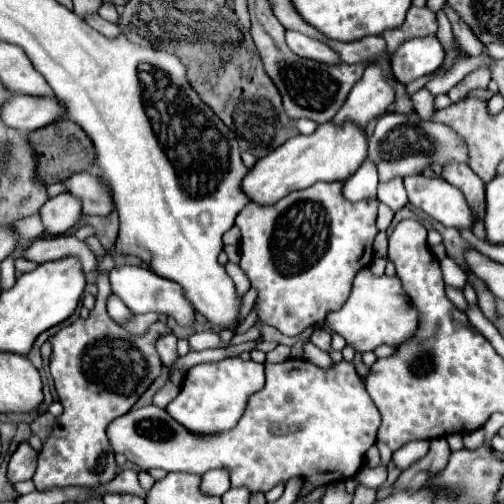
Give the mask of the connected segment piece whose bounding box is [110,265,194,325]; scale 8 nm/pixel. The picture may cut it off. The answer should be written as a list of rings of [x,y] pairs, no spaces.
[[[120,265],[114,267],[110,271],[110,283],[112,283],[112,291],[124,301],[124,305],[132,311],[132,313],[148,313],[148,311],[156,311],[156,313],[166,313],[178,319],[180,325],[190,325],[192,317],[194,317],[194,307],[192,303],[184,297],[182,287],[178,287],[178,283],[168,281],[160,275],[156,275],[154,271],[146,269],[146,267],[138,267],[138,265]]]

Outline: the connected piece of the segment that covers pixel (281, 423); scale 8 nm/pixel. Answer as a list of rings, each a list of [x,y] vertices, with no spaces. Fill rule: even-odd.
[[[288,359],[278,365],[266,363],[264,389],[252,395],[248,411],[244,411],[240,423],[224,435],[192,435],[164,409],[148,405],[142,409],[132,409],[126,415],[114,419],[108,427],[108,439],[116,453],[126,455],[128,461],[146,471],[152,467],[160,467],[164,471],[186,471],[204,475],[210,469],[222,467],[230,471],[232,487],[248,487],[252,493],[266,493],[280,481],[288,481],[290,477],[302,477],[304,487],[300,497],[304,497],[320,485],[354,477],[364,463],[366,451],[376,443],[378,427],[380,413],[372,399],[366,395],[364,383],[358,373],[354,373],[354,365],[350,361],[342,359],[328,369],[322,369],[306,359]]]

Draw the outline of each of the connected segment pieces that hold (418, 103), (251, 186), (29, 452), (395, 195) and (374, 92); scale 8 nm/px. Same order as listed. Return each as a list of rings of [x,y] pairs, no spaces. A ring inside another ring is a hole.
[[[420,89],[418,93],[412,95],[412,105],[416,109],[416,113],[422,117],[422,119],[432,119],[436,107],[434,107],[434,95],[428,93],[426,89]]]
[[[316,129],[312,135],[288,139],[276,151],[262,157],[244,177],[242,187],[254,203],[272,205],[292,191],[306,189],[318,181],[342,181],[356,173],[366,159],[366,129]]]
[[[28,441],[20,443],[18,449],[14,451],[14,455],[10,457],[10,463],[8,463],[10,483],[32,479],[32,475],[36,471],[36,459],[38,459],[38,451],[32,449]]]
[[[394,179],[392,183],[380,183],[378,185],[378,199],[382,203],[386,203],[394,213],[400,211],[402,207],[406,207],[408,197],[406,197],[406,189],[402,179]]]
[[[368,65],[362,79],[352,87],[344,109],[332,121],[342,123],[352,119],[356,125],[366,127],[374,117],[386,113],[388,105],[394,103],[394,85],[388,79],[388,73],[380,65]]]

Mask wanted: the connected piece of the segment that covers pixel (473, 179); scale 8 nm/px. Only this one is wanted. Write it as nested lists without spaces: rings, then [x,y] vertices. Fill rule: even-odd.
[[[458,163],[444,165],[442,177],[450,185],[458,187],[464,193],[464,197],[466,197],[472,213],[476,215],[474,235],[478,239],[486,239],[486,229],[484,229],[484,221],[482,221],[482,215],[486,211],[486,197],[484,197],[484,187],[486,185],[484,185],[484,181],[468,165],[458,165]]]

